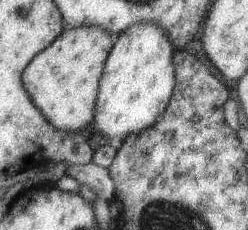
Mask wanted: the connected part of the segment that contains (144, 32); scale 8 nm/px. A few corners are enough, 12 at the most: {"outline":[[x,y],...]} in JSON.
{"outline":[[156,22],[122,30],[91,124],[118,144],[164,116],[174,44]]}

